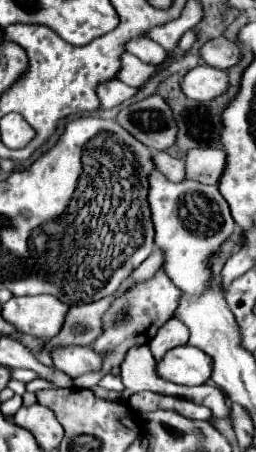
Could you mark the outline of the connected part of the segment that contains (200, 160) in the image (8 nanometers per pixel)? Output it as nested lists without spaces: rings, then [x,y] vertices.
[[[190,149],[184,161],[188,179],[204,185],[218,185],[226,165],[226,153],[220,149]]]

